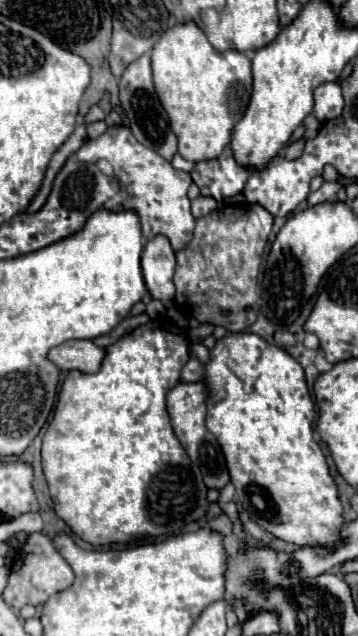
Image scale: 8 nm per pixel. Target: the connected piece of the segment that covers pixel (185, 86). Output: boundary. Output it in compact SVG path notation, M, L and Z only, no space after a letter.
M186 20L166 30L158 40L158 44L152 48L152 78L156 94L168 114L170 128L178 138L178 154L190 162L218 158L222 150L230 144L232 130L244 116L250 102L252 92L250 60L236 50L218 52L216 48L212 48L200 26L192 20Z

